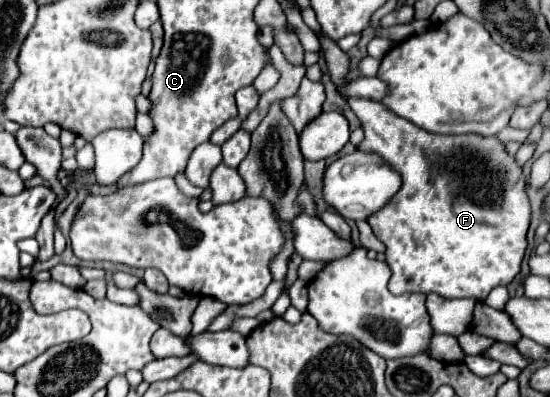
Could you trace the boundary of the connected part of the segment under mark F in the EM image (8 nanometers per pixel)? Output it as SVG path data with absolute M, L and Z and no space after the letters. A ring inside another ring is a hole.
M348 99L348 103L364 129L364 139L358 149L380 155L402 177L400 191L366 219L374 235L386 245L386 263L392 269L390 291L394 295L438 293L442 297L474 297L484 301L494 287L508 285L520 273L524 259L530 203L522 167L506 153L504 145L496 137L454 135L454 149L448 151L442 143L444 139L440 139L442 135L428 133L392 115L392 111L384 111L378 101ZM444 147L450 153L448 159ZM440 155L444 155L444 163L454 163L440 167ZM464 163L480 165L482 175L470 175L472 165L462 169ZM446 171L468 171L468 189L458 191L452 177L446 181L446 175L450 175ZM472 195L484 197L476 199Z

